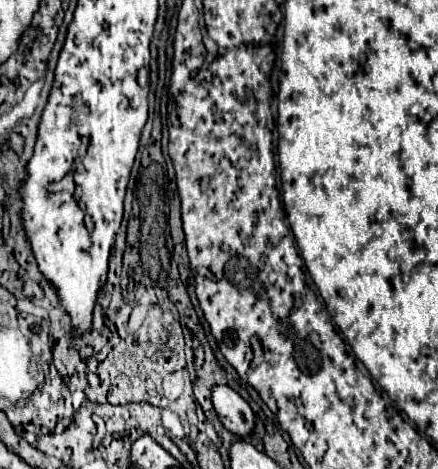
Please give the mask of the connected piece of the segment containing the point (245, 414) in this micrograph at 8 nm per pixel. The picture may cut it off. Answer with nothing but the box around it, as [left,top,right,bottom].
[213,385,255,437]

